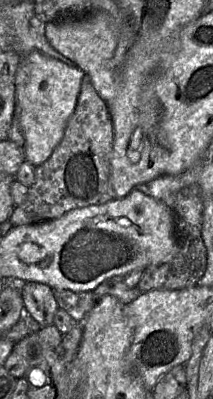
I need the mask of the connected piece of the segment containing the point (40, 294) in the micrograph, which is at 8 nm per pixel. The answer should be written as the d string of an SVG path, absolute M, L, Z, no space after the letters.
M18 282L24 307L42 326L53 325L59 306L54 298L53 289L38 282Z

